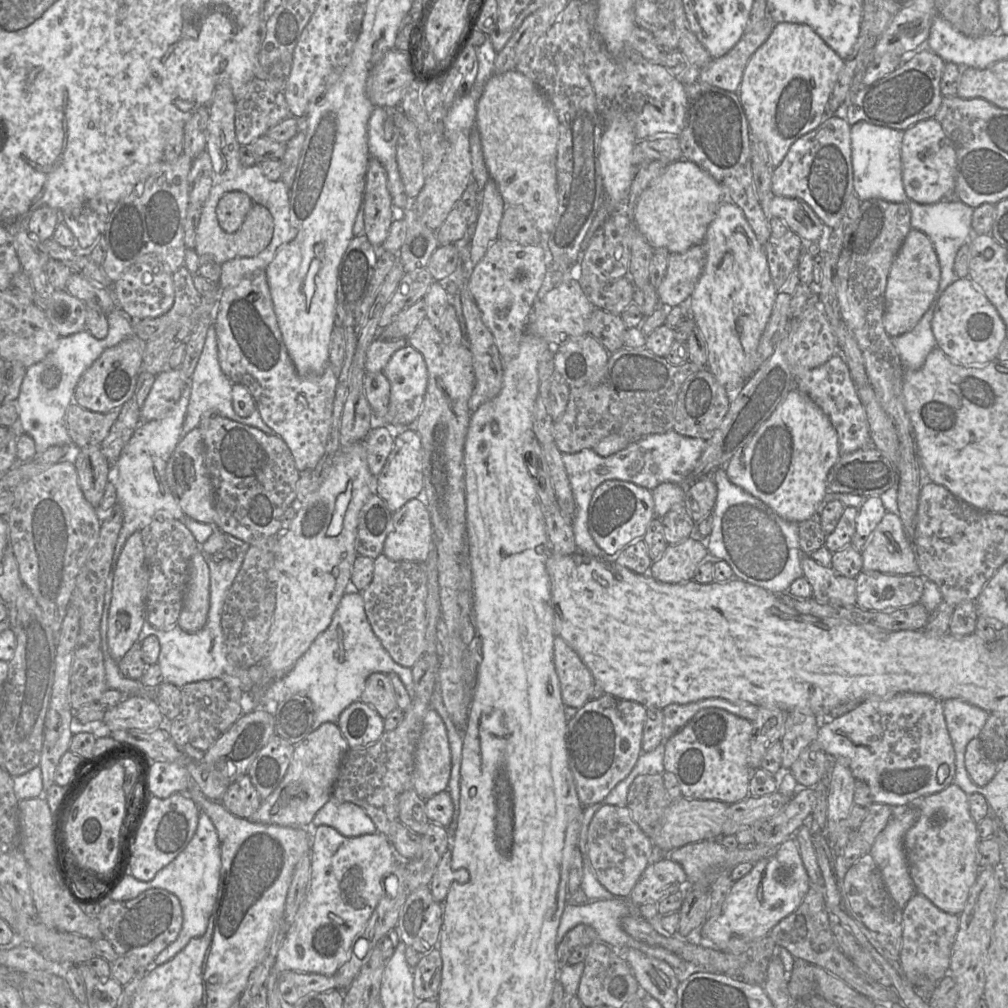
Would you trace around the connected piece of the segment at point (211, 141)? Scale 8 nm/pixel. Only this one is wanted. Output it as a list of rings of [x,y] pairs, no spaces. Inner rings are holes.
[[[218,85],[209,104],[207,126],[208,151],[213,168],[212,187],[203,205],[196,229],[195,251],[199,256],[209,255],[221,266],[217,283],[220,290],[236,286],[244,277],[259,270],[266,270],[278,250],[290,242],[290,189],[282,180],[268,180],[260,167],[242,165],[239,158],[240,144],[235,133],[236,100],[229,85]],[[232,191],[246,193],[254,202],[242,226],[232,234],[226,233],[219,225],[216,207],[221,197]]]

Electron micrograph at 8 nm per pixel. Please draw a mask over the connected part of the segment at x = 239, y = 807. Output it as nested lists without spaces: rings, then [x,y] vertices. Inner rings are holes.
[[[247,774],[231,783],[221,804],[233,815],[248,819],[260,806],[261,799]]]

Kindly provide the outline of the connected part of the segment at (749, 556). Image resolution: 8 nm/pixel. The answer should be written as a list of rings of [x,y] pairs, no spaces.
[[[724,467],[714,470],[711,476],[717,487],[717,497],[712,511],[712,531],[706,538],[709,558],[724,560],[731,567],[734,577],[739,580],[762,587],[776,595],[786,593],[792,582],[803,576],[799,524],[783,519],[764,502],[733,484]]]

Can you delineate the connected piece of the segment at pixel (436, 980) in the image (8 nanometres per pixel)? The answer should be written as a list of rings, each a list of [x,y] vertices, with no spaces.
[[[437,947],[424,954],[413,970],[413,989],[417,1000],[437,999],[441,974],[442,958]]]

